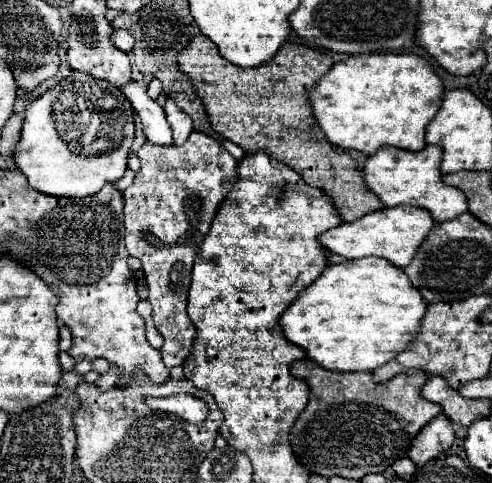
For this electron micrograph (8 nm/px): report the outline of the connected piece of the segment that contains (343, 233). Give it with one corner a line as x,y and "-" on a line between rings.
396,205
390,209
368,213
354,223
342,223
322,233
318,239
328,251
338,253
346,259
362,259
374,255
388,259
396,267
406,267
410,259
414,259
414,255
418,253
418,245
422,245
424,237
430,235
430,231
434,229
434,225
436,221
430,217
428,211
410,205

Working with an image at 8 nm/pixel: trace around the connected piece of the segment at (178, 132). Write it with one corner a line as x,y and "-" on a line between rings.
166,97
164,111
166,111
168,123
174,133
174,143
182,145
188,139
188,135
192,133
192,119
178,105
174,105
174,99
170,99
170,97

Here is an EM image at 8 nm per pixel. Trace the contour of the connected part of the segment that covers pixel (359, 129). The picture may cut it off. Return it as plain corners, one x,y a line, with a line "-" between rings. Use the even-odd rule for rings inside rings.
368,53
336,63
308,97
330,143
374,155
386,145
422,151
426,123
438,113
442,93
442,79
428,59
414,53

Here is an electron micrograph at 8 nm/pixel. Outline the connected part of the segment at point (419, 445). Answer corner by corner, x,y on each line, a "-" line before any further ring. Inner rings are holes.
440,413
438,419
428,423
428,427
422,427
418,437
410,445
408,457
416,465
424,465
430,459
446,455
446,451
452,447
454,439
456,439
456,433
452,429
450,419
442,419
442,413

